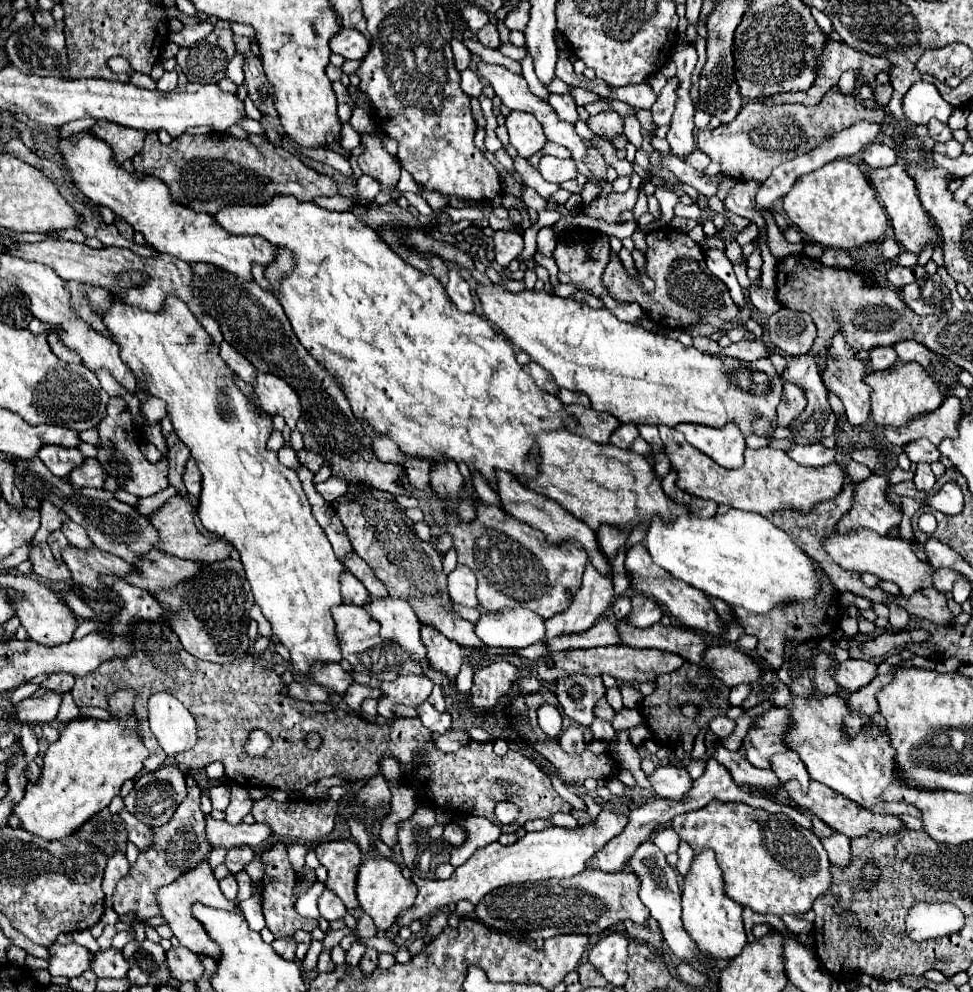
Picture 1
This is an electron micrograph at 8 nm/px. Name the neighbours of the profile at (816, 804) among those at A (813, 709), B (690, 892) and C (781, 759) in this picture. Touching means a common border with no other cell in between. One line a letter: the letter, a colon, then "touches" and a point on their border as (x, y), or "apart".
A: touches (858, 804)
B: apart
C: touches (799, 784)

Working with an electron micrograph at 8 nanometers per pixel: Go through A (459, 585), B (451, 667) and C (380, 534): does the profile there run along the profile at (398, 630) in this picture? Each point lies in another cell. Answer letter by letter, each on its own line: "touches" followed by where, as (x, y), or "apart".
A: apart
B: touches (428, 659)
C: touches (409, 605)

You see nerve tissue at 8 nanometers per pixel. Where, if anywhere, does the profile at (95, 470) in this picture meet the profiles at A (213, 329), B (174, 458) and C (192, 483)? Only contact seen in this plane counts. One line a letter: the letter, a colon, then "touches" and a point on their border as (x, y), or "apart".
A: apart
B: apart
C: apart

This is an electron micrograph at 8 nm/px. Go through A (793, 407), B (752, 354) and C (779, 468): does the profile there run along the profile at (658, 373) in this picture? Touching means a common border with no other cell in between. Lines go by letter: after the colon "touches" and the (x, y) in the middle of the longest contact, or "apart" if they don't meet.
A: touches (778, 404)
B: touches (742, 360)
C: touches (666, 426)

